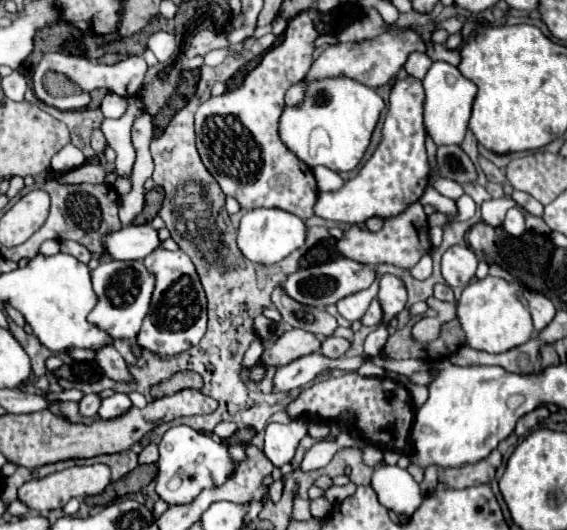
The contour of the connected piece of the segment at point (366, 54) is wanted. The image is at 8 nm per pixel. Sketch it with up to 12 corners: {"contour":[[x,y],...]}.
{"contour":[[394,24],[366,42],[328,46],[286,92],[286,106],[306,86],[352,78],[378,88],[394,78],[410,52],[424,52],[414,30]]}

